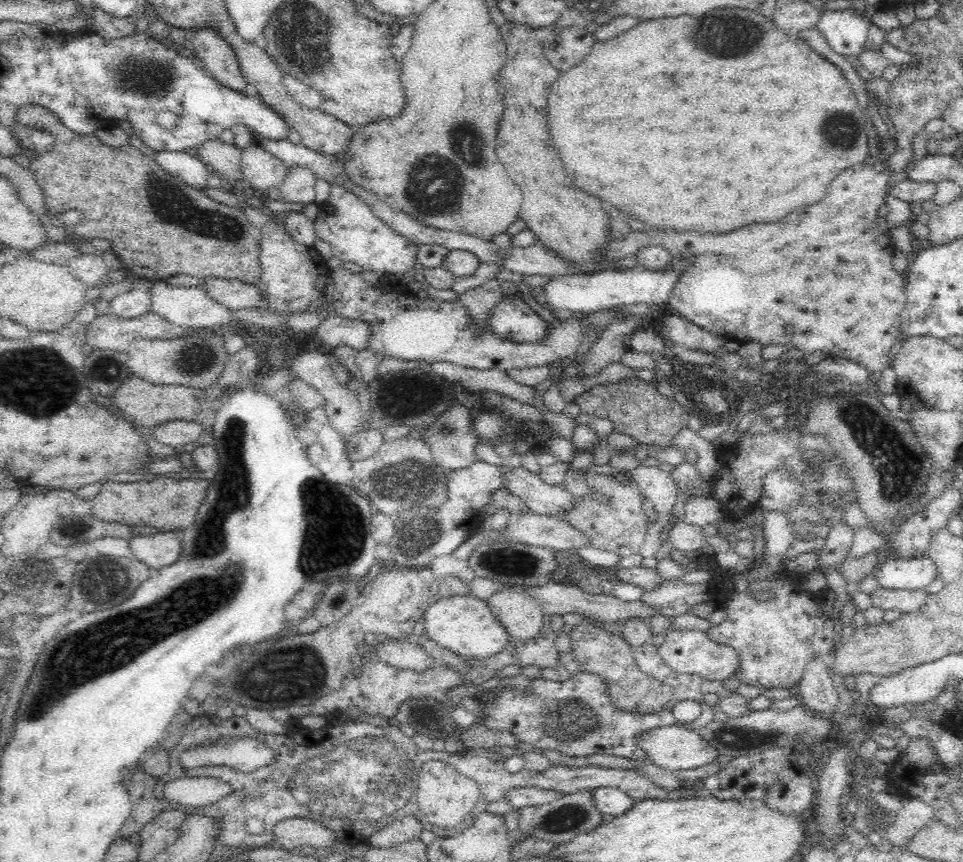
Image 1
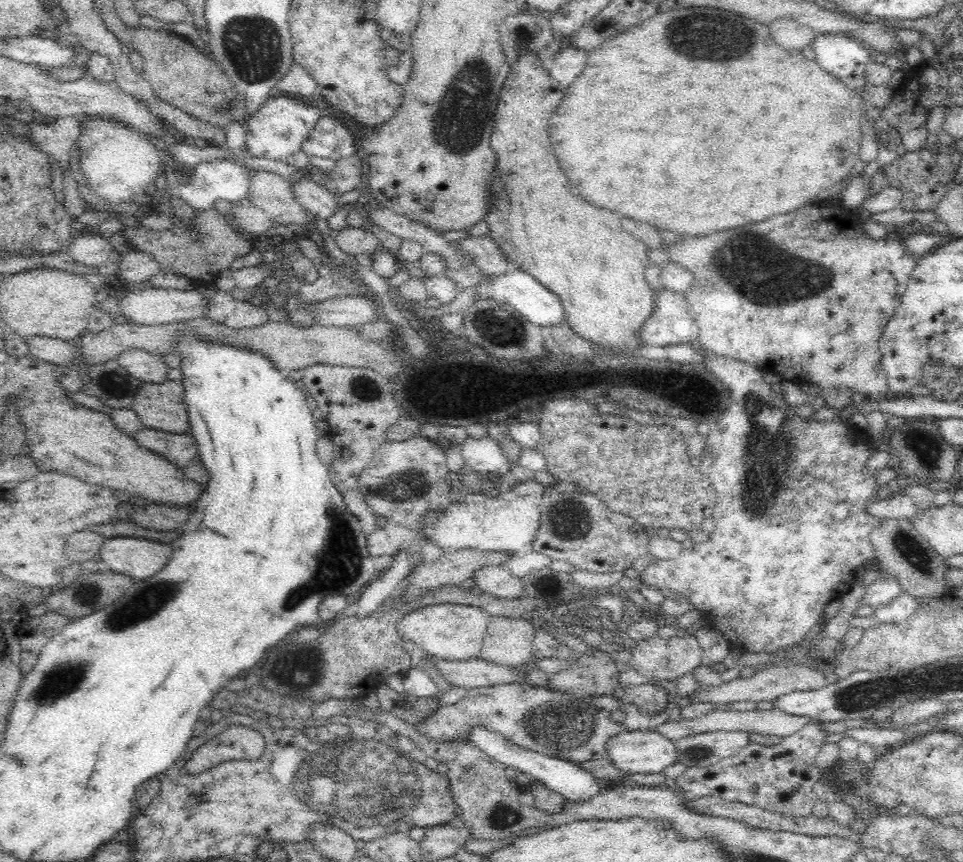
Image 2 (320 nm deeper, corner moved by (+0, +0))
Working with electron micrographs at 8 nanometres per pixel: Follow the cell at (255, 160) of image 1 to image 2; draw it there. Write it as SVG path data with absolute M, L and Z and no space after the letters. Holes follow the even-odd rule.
M307 175L292 184L292 190L296 201L302 204L304 210L310 213L315 220L328 219L338 210L338 196L326 190L320 183L307 178Z

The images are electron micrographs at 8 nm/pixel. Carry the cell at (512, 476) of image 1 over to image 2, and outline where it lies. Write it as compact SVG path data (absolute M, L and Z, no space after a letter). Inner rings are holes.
M468 435L458 446L464 465L479 475L486 472L506 474L513 466L504 456L500 444L488 436L475 439Z

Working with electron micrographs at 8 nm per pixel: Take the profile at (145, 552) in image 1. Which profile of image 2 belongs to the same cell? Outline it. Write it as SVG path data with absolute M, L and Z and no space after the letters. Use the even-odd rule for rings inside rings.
M134 537L105 539L98 555L102 567L141 581L154 576L172 558L172 547Z

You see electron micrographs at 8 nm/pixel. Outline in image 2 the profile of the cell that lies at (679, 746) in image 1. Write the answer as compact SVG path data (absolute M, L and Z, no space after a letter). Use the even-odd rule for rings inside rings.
M625 731L609 738L607 757L618 771L626 774L662 772L677 758L675 744L652 731Z

